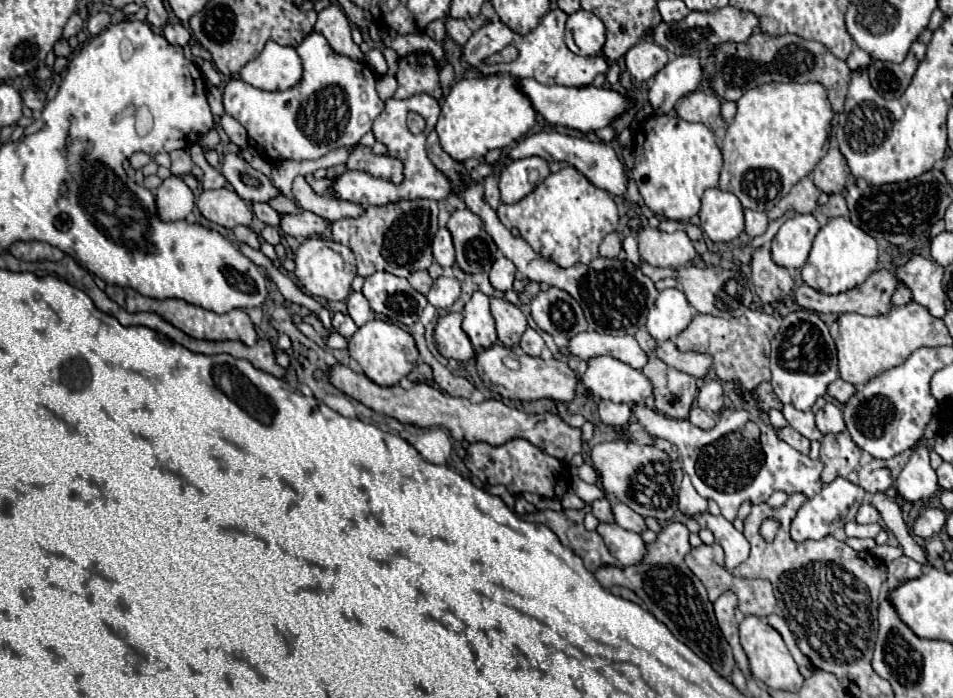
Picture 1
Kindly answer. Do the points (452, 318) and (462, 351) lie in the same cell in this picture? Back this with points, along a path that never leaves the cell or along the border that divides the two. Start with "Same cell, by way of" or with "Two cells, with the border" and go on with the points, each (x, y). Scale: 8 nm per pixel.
Same cell, by way of (464, 347)

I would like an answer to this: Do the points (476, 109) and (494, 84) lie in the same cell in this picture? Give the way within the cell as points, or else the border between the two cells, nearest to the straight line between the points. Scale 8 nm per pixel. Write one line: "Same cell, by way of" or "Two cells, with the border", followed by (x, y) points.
Same cell, by way of (484, 96)

